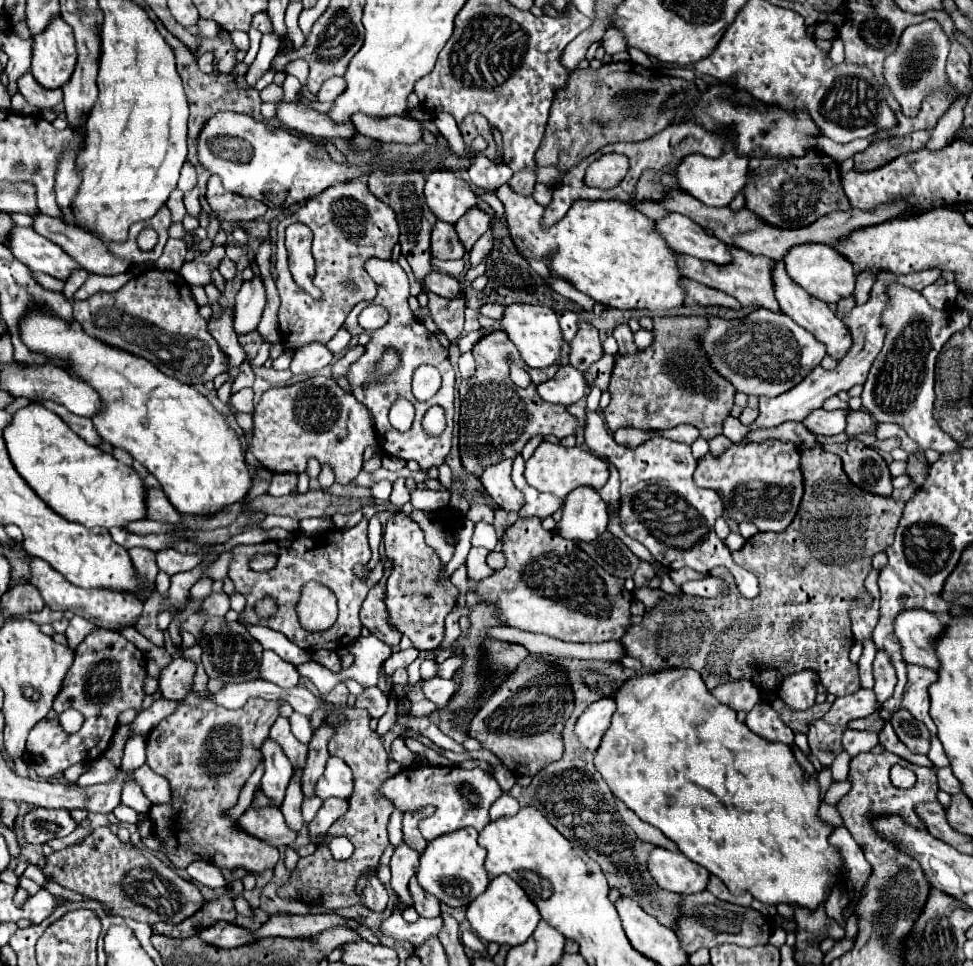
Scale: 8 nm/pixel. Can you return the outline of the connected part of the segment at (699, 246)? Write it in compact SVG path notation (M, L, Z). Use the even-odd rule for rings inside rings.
M668 211L666 217L654 223L654 229L676 253L688 253L692 257L718 265L730 261L726 245L714 235L708 235L698 223L690 221L690 217L682 217L680 213Z

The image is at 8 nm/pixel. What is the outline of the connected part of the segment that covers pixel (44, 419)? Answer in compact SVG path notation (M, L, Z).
M30 403L18 409L4 429L4 441L20 477L48 507L68 521L82 523L84 527L110 529L144 519L144 481L138 473L116 461L110 453L82 441L44 405Z

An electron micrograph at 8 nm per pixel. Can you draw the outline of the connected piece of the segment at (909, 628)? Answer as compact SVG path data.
M904 609L894 619L894 635L900 641L906 663L938 669L938 657L932 639L942 631L942 623L934 613L924 609Z

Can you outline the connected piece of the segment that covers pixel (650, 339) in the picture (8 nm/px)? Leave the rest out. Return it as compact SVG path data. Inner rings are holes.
M638 329L636 333L634 333L634 343L636 343L636 347L640 349L640 351L644 351L644 349L648 349L652 343L654 343L654 331L648 331L648 329Z

